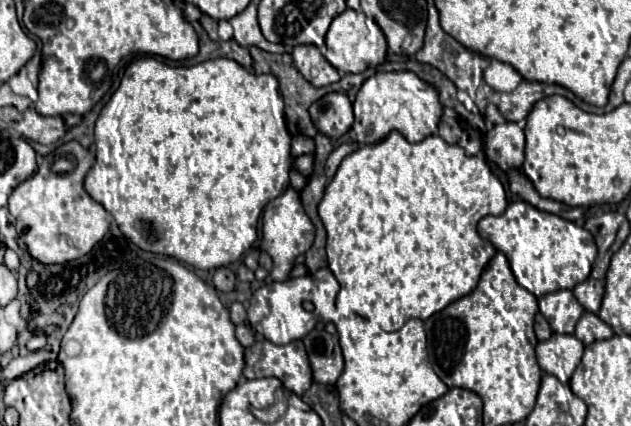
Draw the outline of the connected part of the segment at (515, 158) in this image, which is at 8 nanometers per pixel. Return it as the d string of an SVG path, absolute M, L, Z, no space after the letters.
M516 122L496 124L484 138L486 160L510 172L524 162L524 130Z

